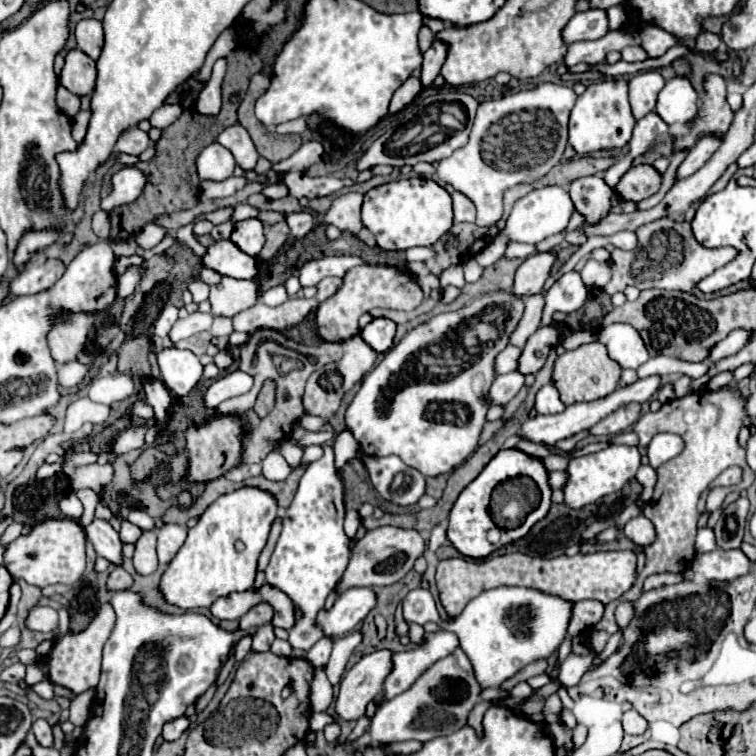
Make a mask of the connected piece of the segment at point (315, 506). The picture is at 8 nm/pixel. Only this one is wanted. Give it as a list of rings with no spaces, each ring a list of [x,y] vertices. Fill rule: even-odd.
[[[323,445],[323,449],[325,455],[307,467],[293,503],[283,511],[283,531],[265,569],[265,581],[287,593],[295,607],[303,611],[303,617],[289,631],[289,643],[293,649],[305,651],[323,637],[321,629],[315,625],[317,611],[323,609],[327,595],[349,563],[349,537],[343,531],[343,481],[335,469],[333,447]]]

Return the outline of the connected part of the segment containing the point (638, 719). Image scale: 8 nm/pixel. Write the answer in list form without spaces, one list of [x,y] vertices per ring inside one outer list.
[[[629,709],[627,713],[623,713],[623,729],[625,729],[627,735],[641,735],[641,733],[645,733],[647,725],[649,723],[635,709]]]

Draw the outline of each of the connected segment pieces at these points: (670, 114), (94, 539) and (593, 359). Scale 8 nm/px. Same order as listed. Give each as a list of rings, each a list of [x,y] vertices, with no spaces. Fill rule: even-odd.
[[[673,77],[659,93],[655,111],[665,123],[687,125],[697,115],[697,91],[687,77]]]
[[[95,519],[89,527],[85,527],[85,535],[87,541],[91,541],[91,545],[95,547],[97,555],[105,557],[113,565],[123,563],[123,553],[121,553],[123,543],[119,539],[119,533],[107,521]]]
[[[599,341],[581,345],[573,351],[565,351],[561,357],[557,357],[553,367],[553,385],[557,387],[561,401],[565,405],[607,397],[617,389],[619,377],[621,377],[621,367],[613,359],[609,359],[607,349]]]

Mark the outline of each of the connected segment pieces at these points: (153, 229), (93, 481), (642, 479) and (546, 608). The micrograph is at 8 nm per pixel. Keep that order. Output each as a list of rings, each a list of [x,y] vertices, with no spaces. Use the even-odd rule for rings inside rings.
[[[151,221],[151,223],[147,223],[147,225],[135,235],[135,241],[137,241],[137,247],[149,251],[149,249],[153,249],[155,245],[159,245],[159,243],[165,239],[165,235],[167,235],[167,229]]]
[[[87,465],[87,467],[79,467],[73,475],[71,475],[71,487],[73,489],[93,489],[95,493],[101,493],[103,485],[107,485],[113,477],[113,467],[107,465]]]
[[[641,465],[639,471],[635,473],[635,479],[639,481],[639,485],[643,487],[643,493],[641,493],[641,499],[643,501],[649,501],[653,496],[653,487],[655,487],[655,481],[657,481],[657,473],[651,465]]]
[[[495,587],[471,599],[455,621],[445,621],[441,627],[459,637],[461,649],[473,665],[479,685],[483,689],[501,687],[503,681],[511,679],[529,663],[549,659],[557,653],[559,645],[567,637],[567,623],[571,621],[573,605],[575,603],[559,595],[543,595],[543,591],[529,587]],[[513,609],[527,611],[529,633],[517,631],[519,623],[511,617]]]

